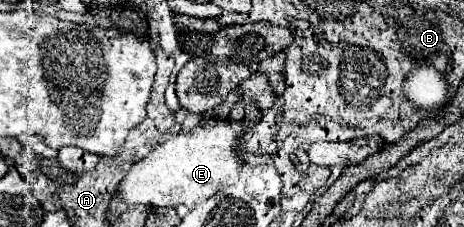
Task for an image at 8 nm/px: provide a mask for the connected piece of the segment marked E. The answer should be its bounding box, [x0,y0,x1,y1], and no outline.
[113,122,243,210]

